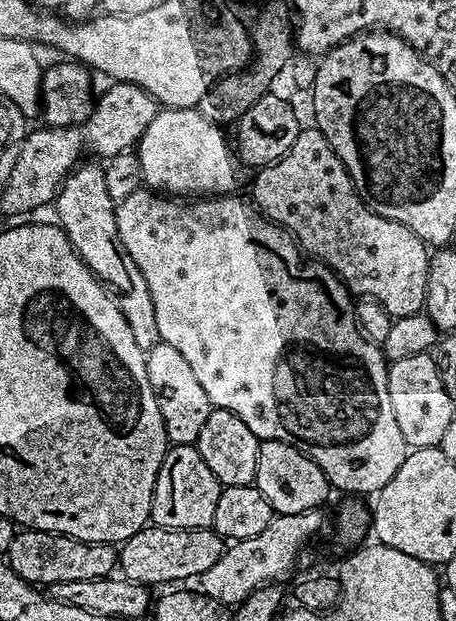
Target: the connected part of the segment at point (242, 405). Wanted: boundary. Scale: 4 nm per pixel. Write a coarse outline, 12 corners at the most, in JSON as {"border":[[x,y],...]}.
{"border":[[240,194],[116,206],[213,408],[357,497],[410,449],[348,287]]}

